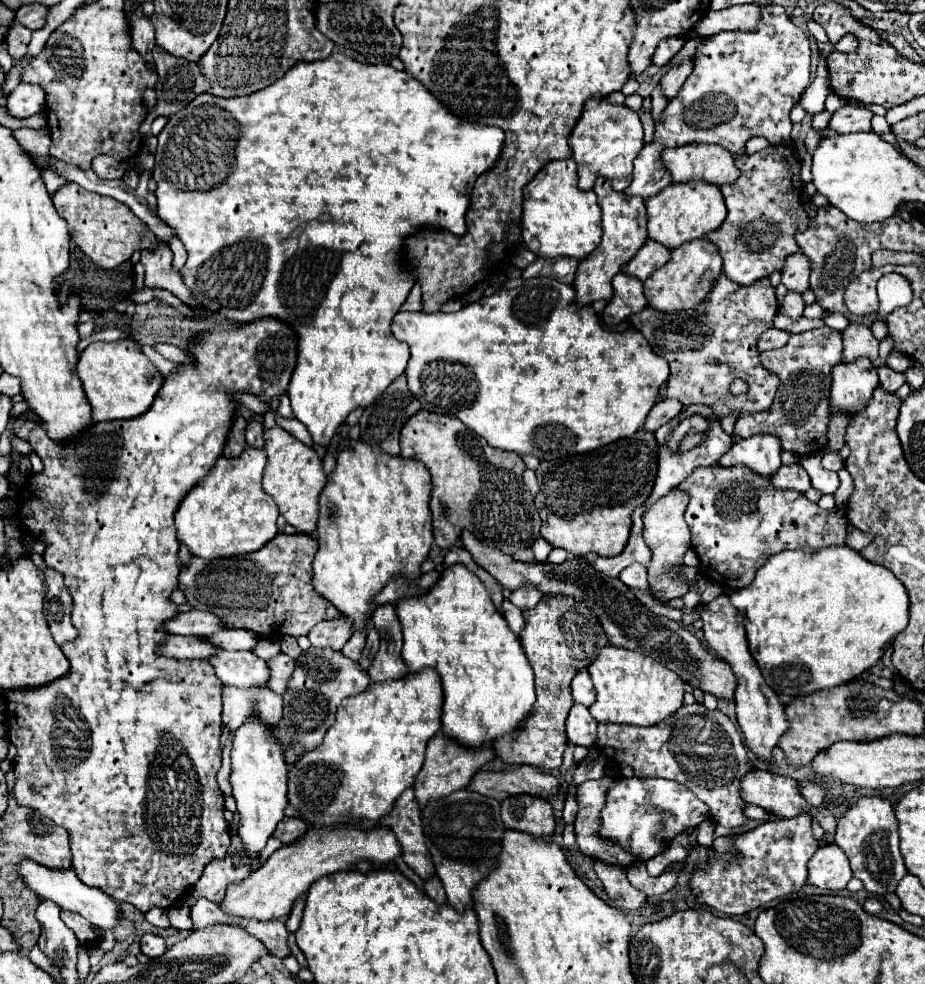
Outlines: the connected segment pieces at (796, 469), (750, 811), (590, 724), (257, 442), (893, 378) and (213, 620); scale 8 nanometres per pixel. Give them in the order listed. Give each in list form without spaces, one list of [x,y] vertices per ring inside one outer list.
[[[793,463],[793,465],[781,465],[779,471],[771,477],[771,483],[777,489],[795,489],[805,493],[811,487],[809,475],[807,471],[801,467],[801,463]]]
[[[745,805],[745,807],[743,807],[743,813],[745,813],[745,817],[749,817],[749,819],[757,819],[757,821],[775,819],[775,817],[771,817],[769,813],[765,813],[765,809],[759,809],[757,805]]]
[[[573,705],[567,717],[567,739],[573,745],[581,747],[595,747],[597,743],[597,719],[589,713],[587,707],[583,705]]]
[[[249,421],[249,425],[245,427],[245,439],[249,447],[263,449],[263,425],[259,421]]]
[[[887,365],[879,367],[879,387],[881,389],[885,389],[887,393],[895,393],[903,383],[905,383],[905,375],[903,373],[895,373]]]
[[[199,609],[177,613],[169,621],[165,621],[165,633],[169,635],[211,635],[215,631],[221,631],[221,627],[221,621],[213,613]]]

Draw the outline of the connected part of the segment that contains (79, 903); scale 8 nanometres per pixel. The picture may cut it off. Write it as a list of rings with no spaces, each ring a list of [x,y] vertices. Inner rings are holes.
[[[21,861],[21,879],[25,881],[25,885],[35,887],[35,869],[37,869],[37,889],[33,889],[37,895],[51,899],[53,903],[57,903],[63,911],[71,911],[71,913],[79,913],[81,917],[85,917],[91,925],[101,927],[101,929],[115,929],[119,925],[121,919],[121,909],[115,903],[113,897],[109,897],[107,893],[103,893],[101,889],[93,889],[87,887],[85,883],[81,883],[81,879],[75,875],[73,869],[65,869],[65,871],[53,871],[41,865],[35,865],[33,861]]]

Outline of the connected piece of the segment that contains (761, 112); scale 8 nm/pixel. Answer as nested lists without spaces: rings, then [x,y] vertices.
[[[767,5],[765,17],[759,19],[759,27],[753,31],[723,31],[713,37],[703,39],[695,53],[695,69],[687,77],[685,85],[673,97],[665,111],[661,113],[661,121],[655,123],[655,137],[649,145],[641,149],[635,159],[633,181],[625,189],[627,195],[641,195],[649,199],[651,195],[659,193],[663,187],[671,183],[669,171],[661,165],[661,151],[669,147],[679,147],[687,143],[717,143],[723,145],[731,153],[739,153],[745,149],[745,143],[755,137],[763,135],[771,141],[771,145],[789,145],[791,143],[791,119],[789,113],[793,105],[801,99],[805,87],[809,85],[809,71],[811,67],[811,49],[809,41],[785,13],[781,5]]]

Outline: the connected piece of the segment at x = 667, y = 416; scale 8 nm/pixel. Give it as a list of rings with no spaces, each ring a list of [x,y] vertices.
[[[663,399],[663,401],[655,403],[655,407],[649,411],[647,421],[645,421],[643,427],[649,429],[649,431],[657,431],[661,425],[665,425],[673,417],[677,417],[681,409],[683,407],[681,407],[681,403],[677,399]]]

